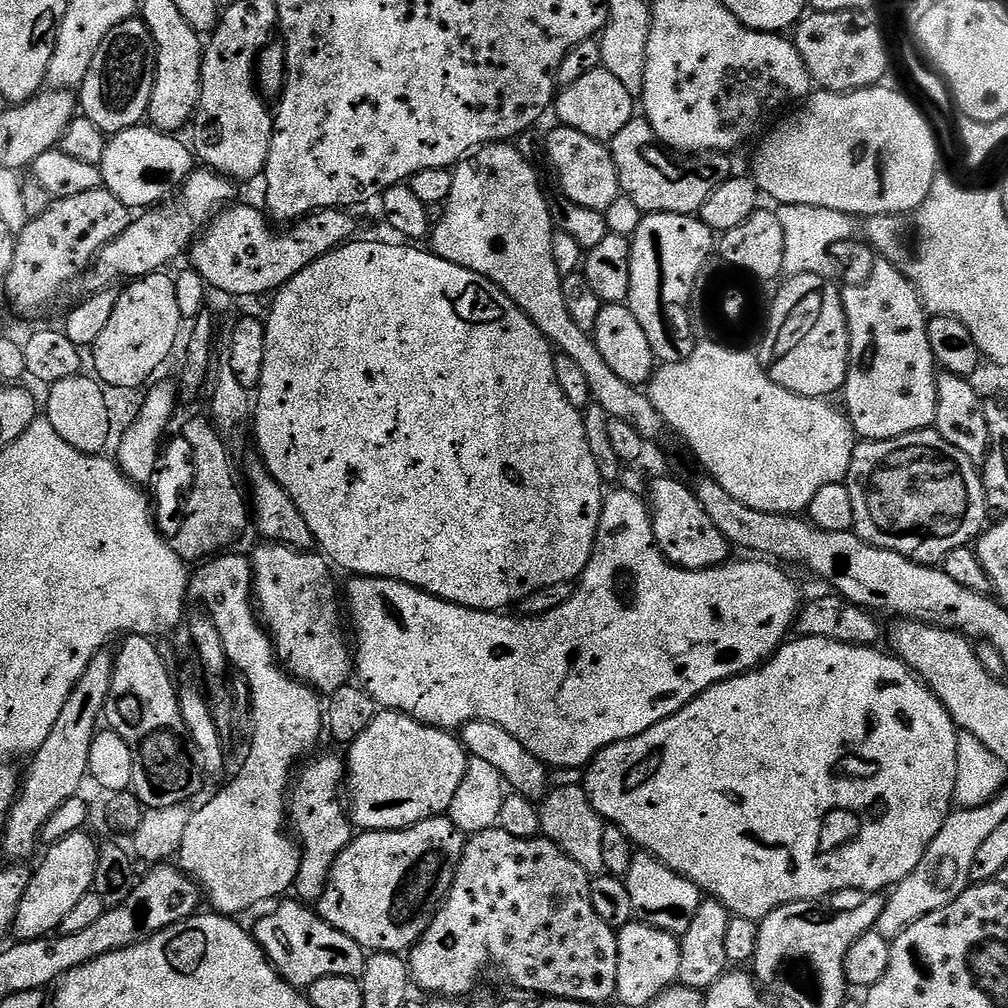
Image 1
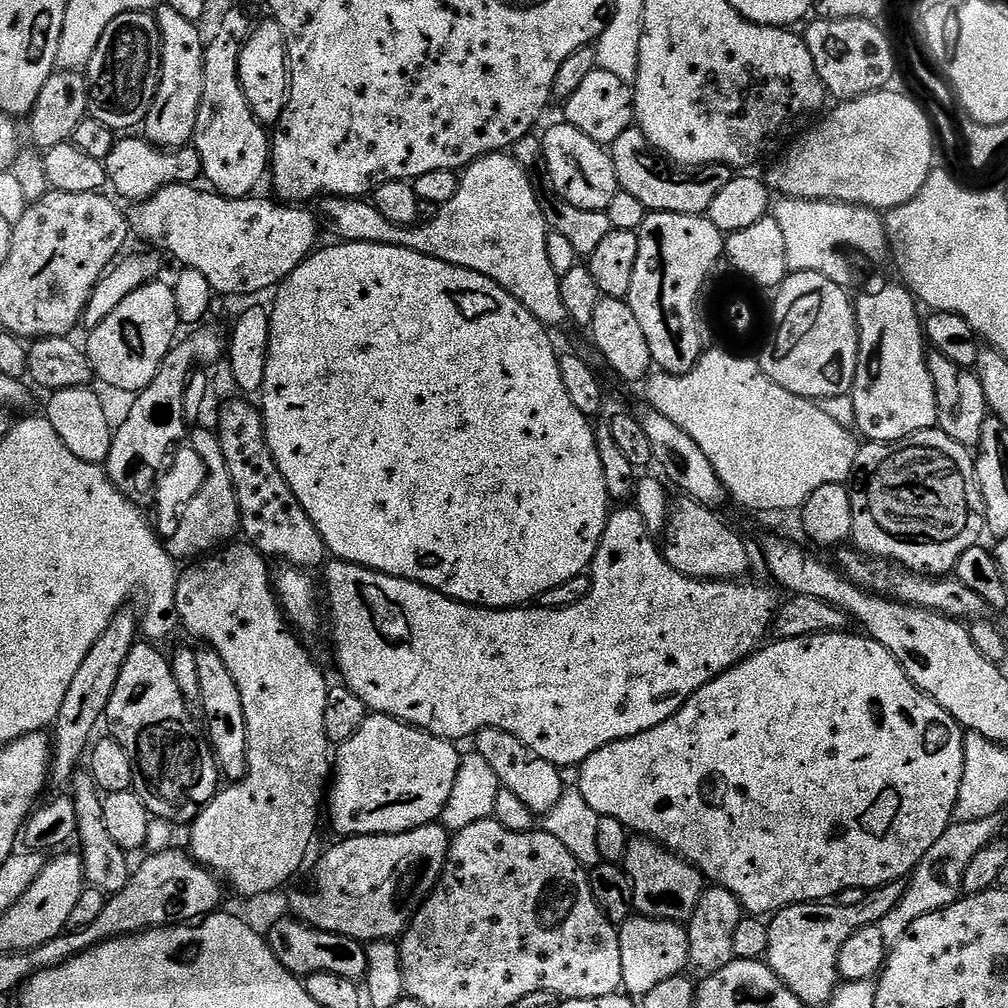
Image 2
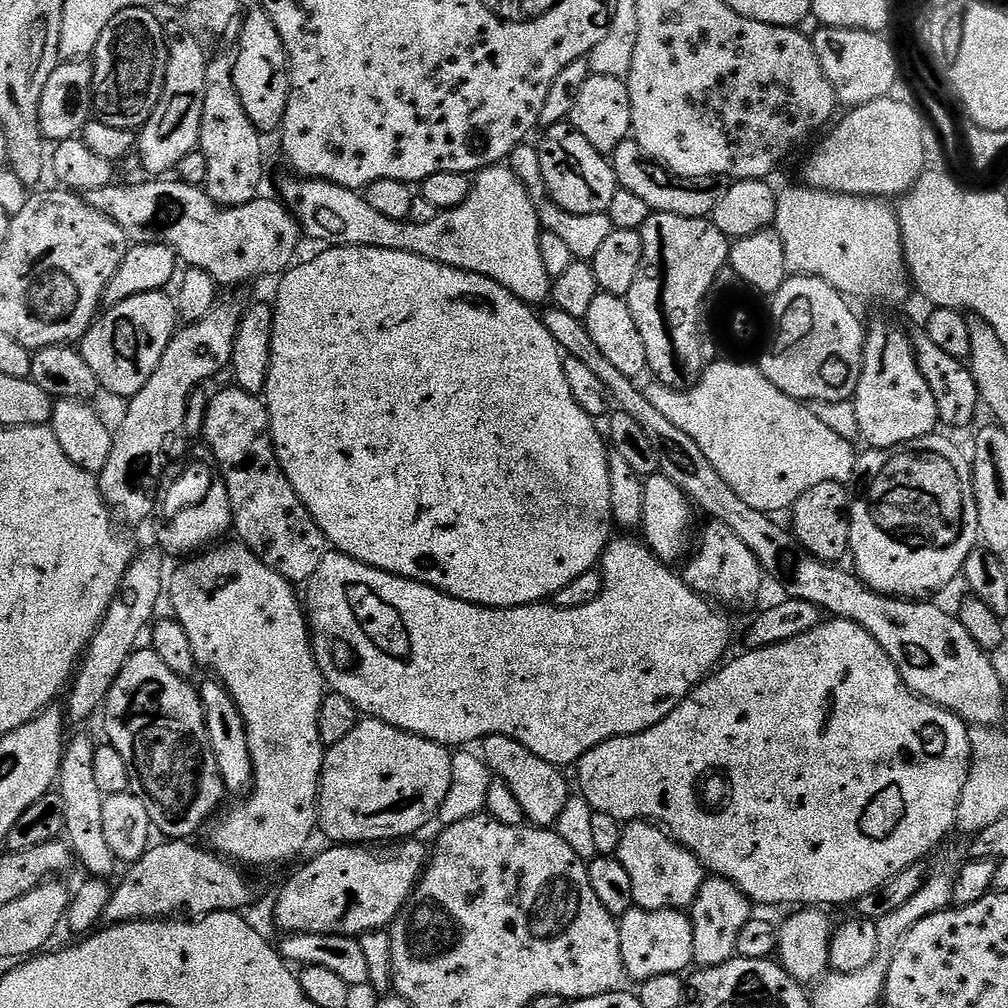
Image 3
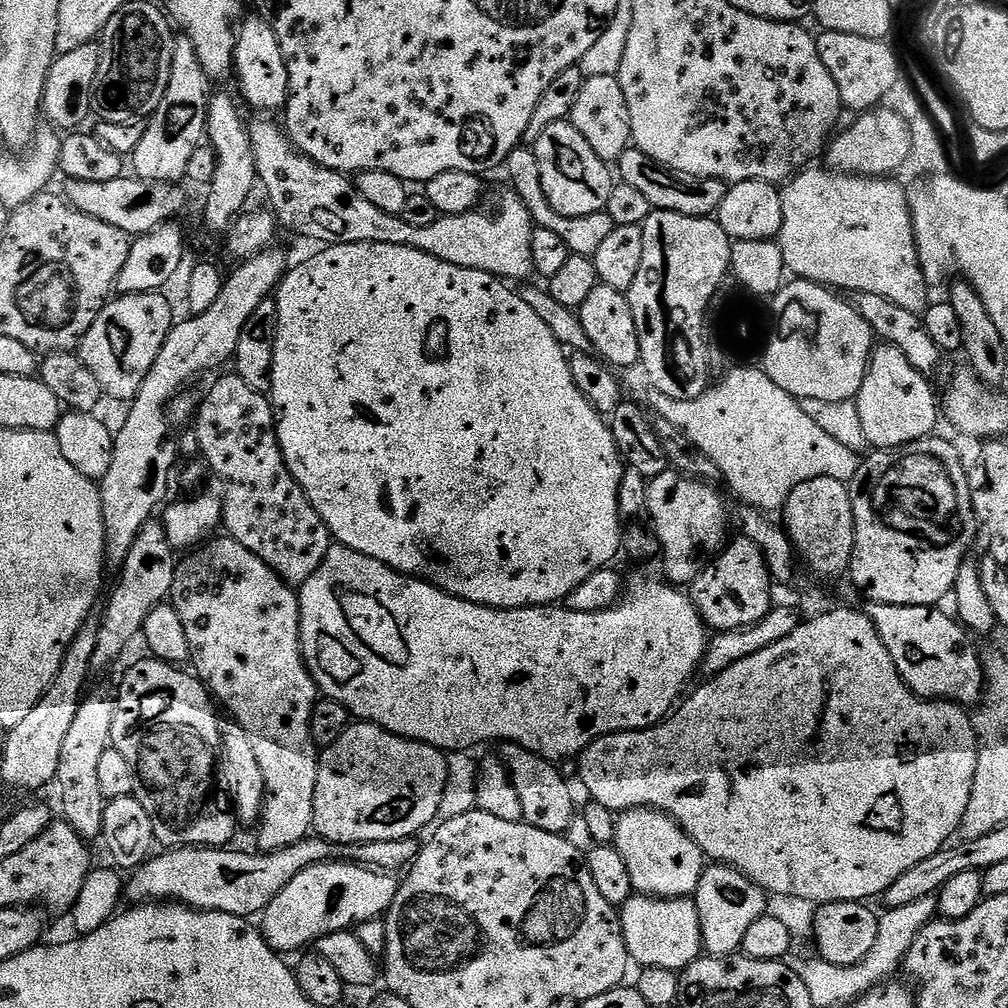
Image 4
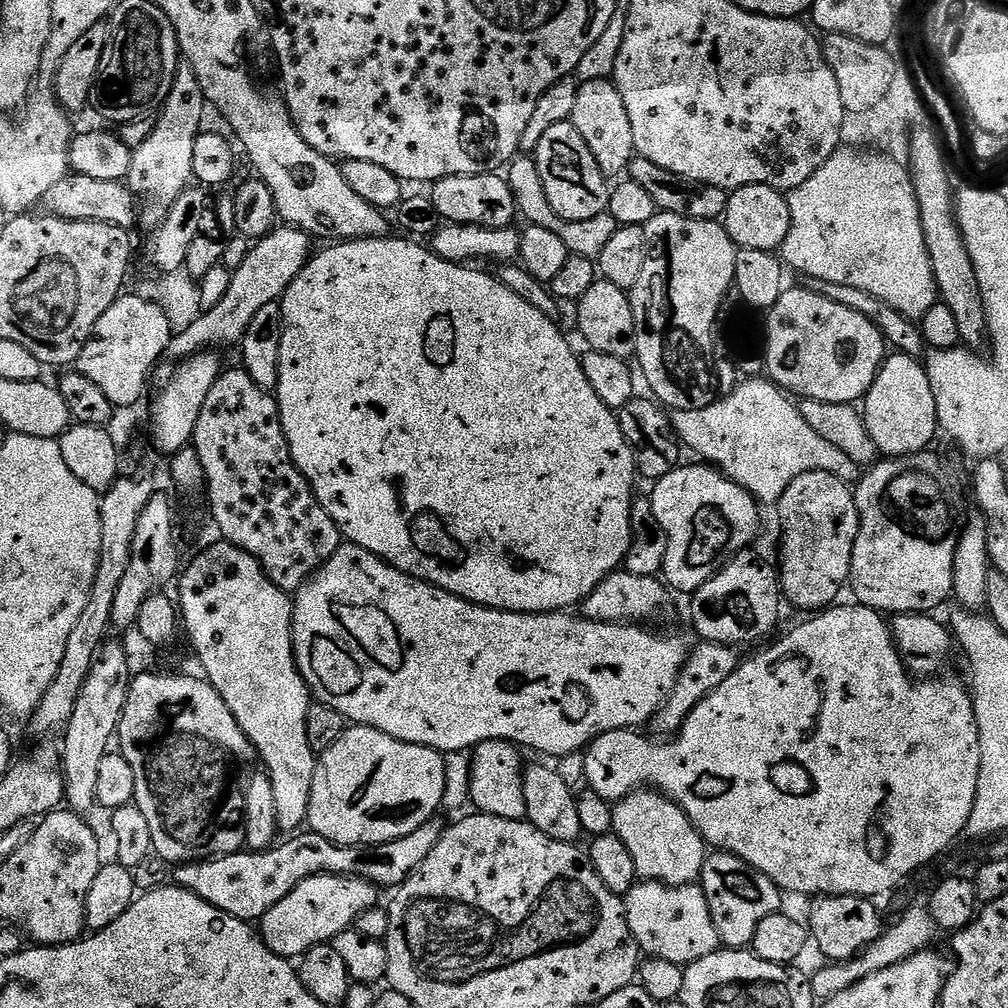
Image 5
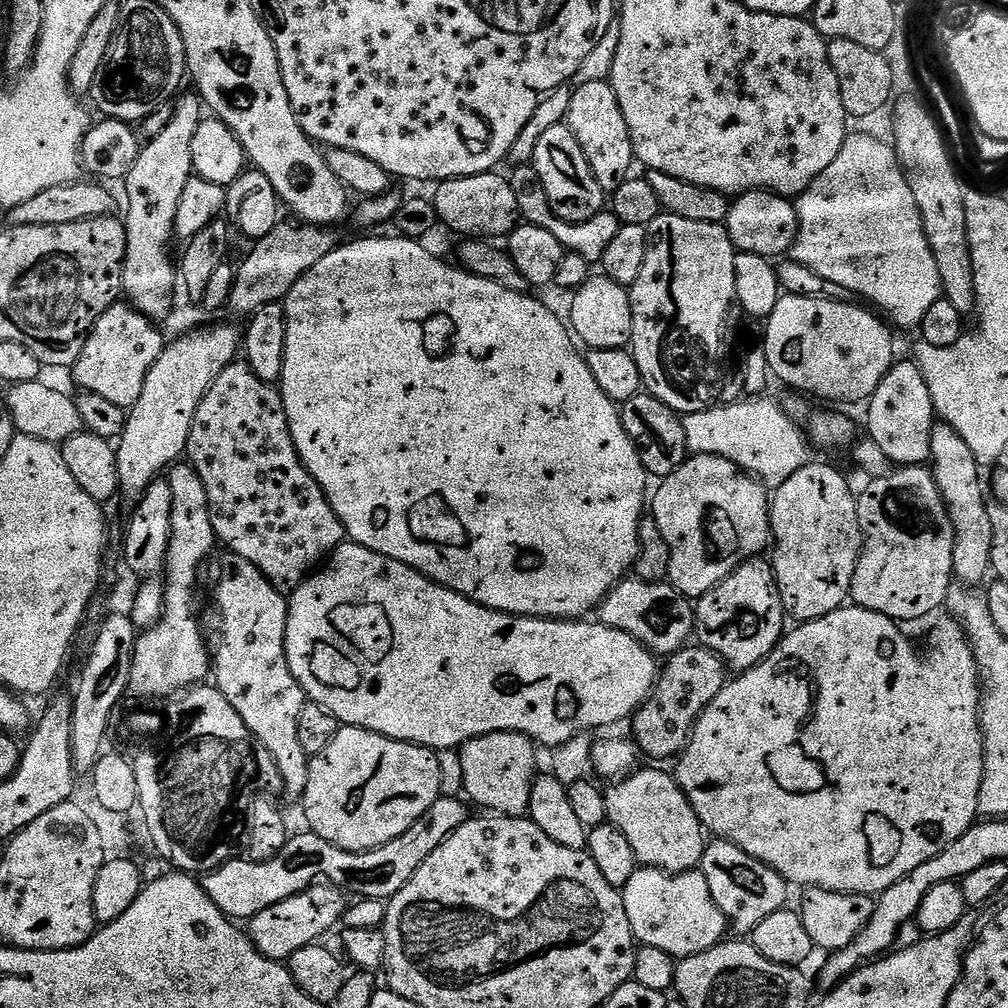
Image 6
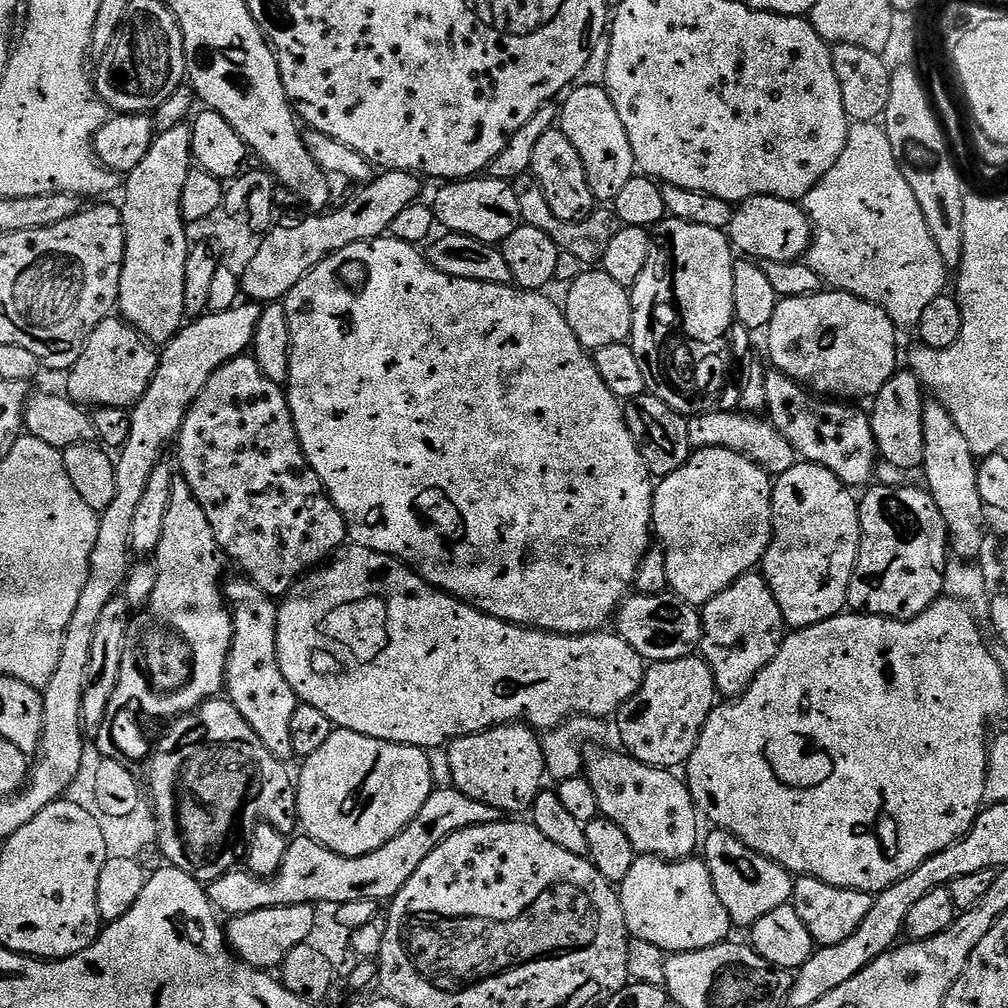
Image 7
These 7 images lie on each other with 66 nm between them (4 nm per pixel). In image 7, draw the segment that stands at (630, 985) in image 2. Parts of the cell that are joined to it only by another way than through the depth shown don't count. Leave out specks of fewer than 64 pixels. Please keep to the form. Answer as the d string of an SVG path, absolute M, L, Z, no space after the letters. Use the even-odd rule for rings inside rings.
M637 855L618 891L629 933L635 939L654 942L665 954L722 944L734 931L730 914L714 890L710 870L703 859L663 860L660 856Z

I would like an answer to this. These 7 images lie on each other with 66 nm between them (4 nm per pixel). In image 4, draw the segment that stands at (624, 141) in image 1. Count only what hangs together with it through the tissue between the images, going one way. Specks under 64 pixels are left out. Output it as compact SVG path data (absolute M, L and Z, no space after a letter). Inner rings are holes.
M630 146L622 154L618 162L618 176L626 186L634 186L634 190L643 194L652 203L653 209L687 216L711 217L722 206L722 198L726 198L729 189L729 185L718 178L694 178L670 172L655 164L644 151L635 146Z

